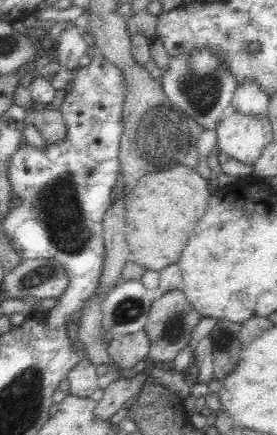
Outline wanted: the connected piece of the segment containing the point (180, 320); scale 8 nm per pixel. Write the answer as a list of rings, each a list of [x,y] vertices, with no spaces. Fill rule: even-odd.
[[[173,290],[152,300],[148,319],[144,325],[145,333],[149,338],[149,351],[147,357],[157,364],[162,361],[172,361],[177,353],[189,345],[193,327],[201,319],[201,314],[189,303],[185,294],[179,290]]]

